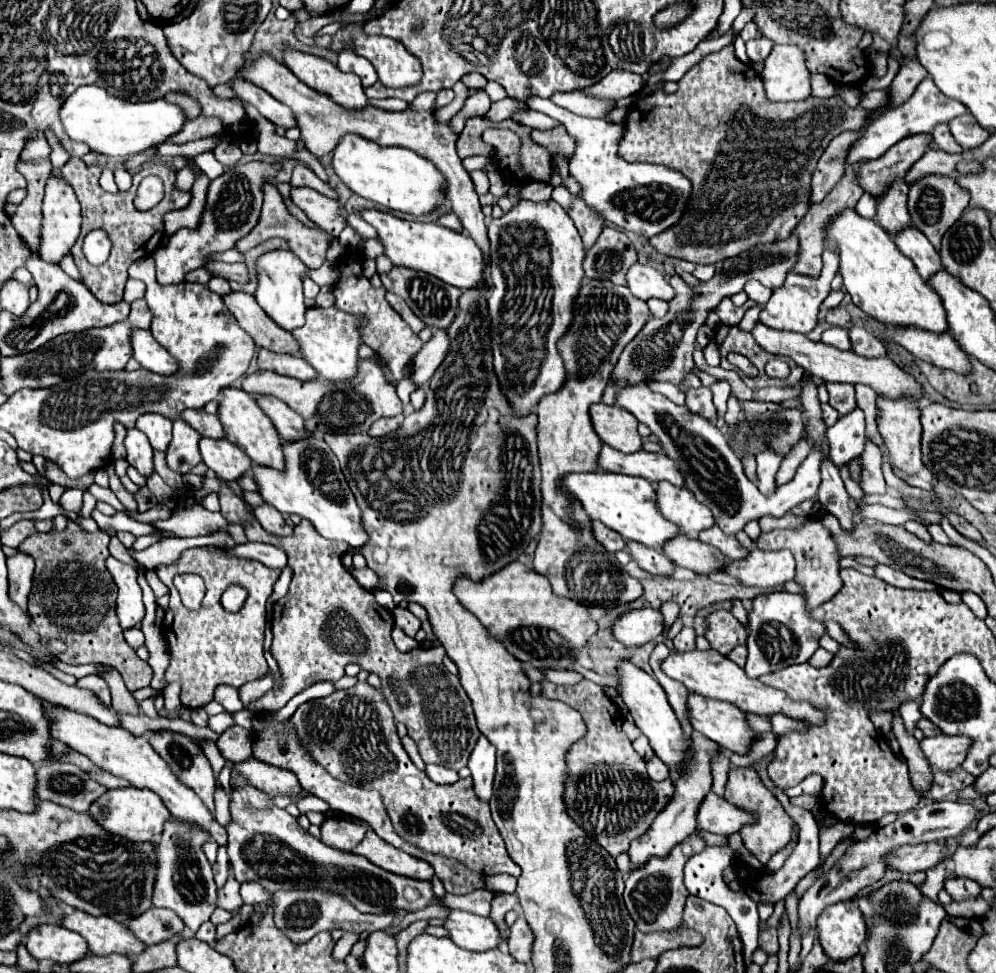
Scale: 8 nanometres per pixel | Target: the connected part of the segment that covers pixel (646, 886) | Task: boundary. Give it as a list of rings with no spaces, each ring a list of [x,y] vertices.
[[[692,834],[684,842],[680,842],[668,858],[652,858],[646,866],[630,872],[624,890],[624,902],[640,932],[650,934],[658,930],[676,930],[678,926],[682,926],[682,910],[690,894],[682,882],[682,870],[686,860],[696,852],[702,852],[704,848],[706,842],[698,834]]]

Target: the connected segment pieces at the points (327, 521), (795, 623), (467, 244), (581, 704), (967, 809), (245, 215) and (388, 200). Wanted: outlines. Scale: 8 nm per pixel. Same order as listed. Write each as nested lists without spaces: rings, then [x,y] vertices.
[[[306,438],[300,442],[284,444],[284,454],[284,472],[270,470],[258,464],[254,464],[252,468],[264,502],[272,504],[284,514],[298,514],[300,518],[306,518],[310,524],[314,524],[318,534],[328,540],[342,540],[356,550],[366,546],[368,534],[362,530],[360,506],[356,504],[356,498],[340,472],[338,458],[328,448],[328,444],[322,438]]]
[[[772,592],[766,596],[758,596],[754,598],[754,610],[750,612],[746,642],[748,660],[744,670],[750,678],[758,678],[762,674],[782,670],[794,662],[808,662],[810,656],[820,648],[818,642],[824,634],[826,626],[808,614],[804,596],[790,592]]]
[[[364,210],[360,214],[368,224],[372,224],[378,230],[378,240],[386,248],[386,256],[392,260],[394,266],[406,266],[412,270],[422,270],[426,274],[432,274],[440,278],[446,284],[452,284],[462,290],[488,286],[484,278],[484,270],[488,268],[484,260],[484,252],[476,246],[476,242],[466,236],[458,234],[454,230],[448,230],[440,224],[432,222],[416,222],[416,220],[400,220],[392,214],[378,212],[378,210]]]
[[[582,680],[574,686],[542,682],[542,694],[576,708],[586,722],[586,736],[578,740],[566,756],[570,768],[570,778],[566,782],[566,808],[570,818],[616,858],[626,852],[630,842],[640,838],[650,828],[650,822],[666,808],[674,796],[674,782],[670,778],[662,782],[648,778],[646,760],[638,756],[632,742],[622,732],[622,714],[606,696],[602,686],[590,680]]]
[[[948,800],[930,802],[930,804],[920,806],[918,810],[914,808],[910,812],[898,814],[898,818],[892,824],[874,830],[870,834],[870,838],[866,838],[862,842],[854,842],[846,850],[846,854],[840,860],[836,860],[834,866],[826,874],[822,874],[800,898],[800,934],[806,934],[808,928],[816,926],[816,918],[824,912],[826,906],[842,902],[842,900],[850,900],[860,890],[870,888],[878,880],[882,880],[884,872],[888,868],[886,856],[890,852],[894,852],[898,846],[922,844],[922,842],[942,842],[950,836],[958,836],[976,818],[976,814],[978,814],[978,810],[974,810],[974,806],[968,802],[948,802]]]
[[[250,162],[244,166],[234,166],[226,170],[220,178],[210,182],[208,202],[202,214],[202,224],[198,230],[182,228],[178,230],[164,248],[158,248],[152,256],[156,260],[156,280],[160,284],[178,284],[184,282],[186,272],[202,268],[210,262],[210,254],[226,252],[236,246],[240,238],[250,234],[258,224],[260,206],[262,206],[262,184],[268,176],[274,176],[280,170],[278,164]]]
[[[348,134],[334,148],[332,158],[338,178],[358,196],[368,198],[388,210],[426,216],[436,212],[446,202],[446,178],[434,164],[408,148],[384,148],[376,142]]]

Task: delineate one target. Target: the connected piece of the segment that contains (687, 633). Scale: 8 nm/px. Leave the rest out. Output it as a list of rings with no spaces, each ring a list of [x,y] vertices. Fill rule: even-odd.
[[[684,626],[684,628],[680,630],[680,634],[678,634],[672,642],[674,642],[674,648],[676,648],[678,652],[688,652],[688,650],[694,650],[694,648],[696,648],[694,640],[696,640],[694,628],[692,628],[692,626]]]

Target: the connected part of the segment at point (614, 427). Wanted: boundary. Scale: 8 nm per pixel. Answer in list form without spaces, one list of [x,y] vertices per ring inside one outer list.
[[[602,402],[590,408],[590,418],[602,442],[620,452],[642,450],[638,434],[638,420],[620,406],[606,406]]]

